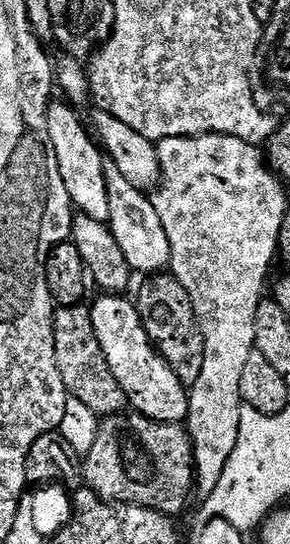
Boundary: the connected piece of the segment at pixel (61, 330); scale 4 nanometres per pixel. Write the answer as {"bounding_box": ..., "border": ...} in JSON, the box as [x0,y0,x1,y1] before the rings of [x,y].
{"bounding_box":[53,304,128,418],"border":[[[84,304],[57,307],[53,311],[55,364],[61,373],[69,397],[85,404],[97,418],[123,413],[128,407],[128,397],[110,371],[101,344],[94,333],[91,309]]]}

